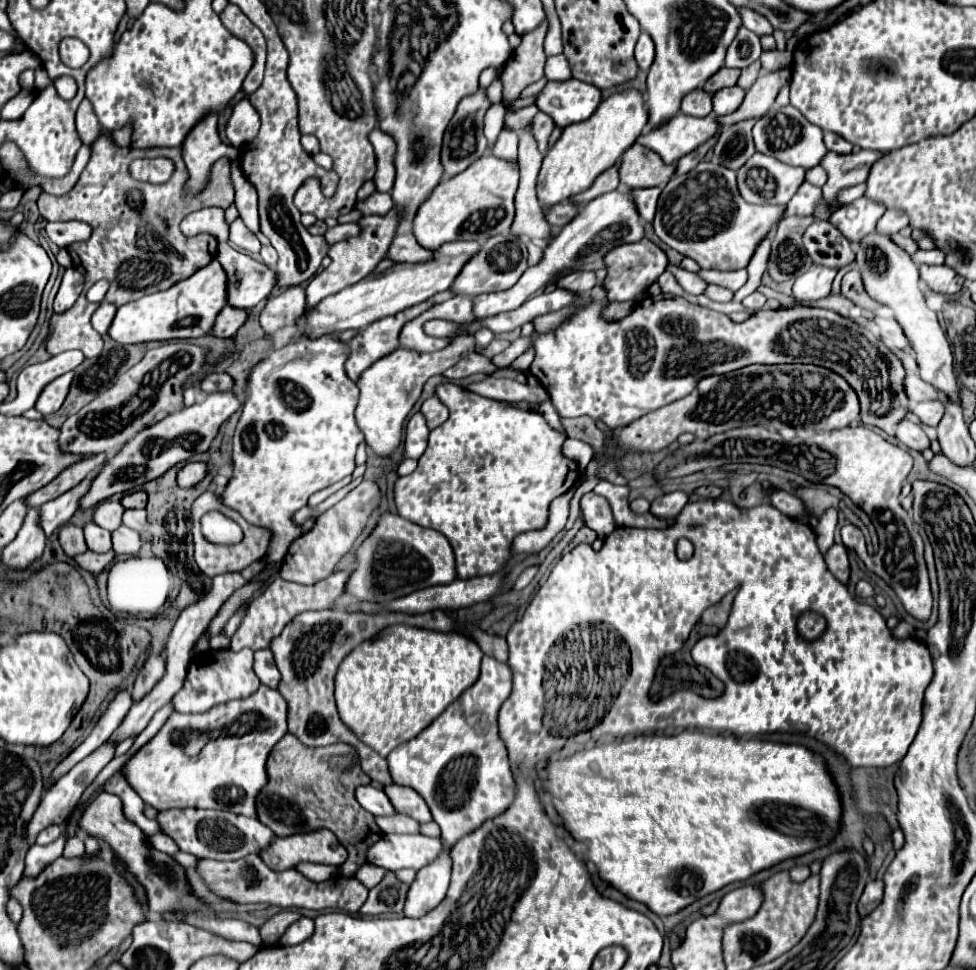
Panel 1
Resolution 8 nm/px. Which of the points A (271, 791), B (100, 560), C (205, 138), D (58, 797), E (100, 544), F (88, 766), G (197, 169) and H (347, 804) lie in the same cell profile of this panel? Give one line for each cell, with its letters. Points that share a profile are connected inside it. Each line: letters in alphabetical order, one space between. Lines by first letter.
A H
B
C G
D F
E

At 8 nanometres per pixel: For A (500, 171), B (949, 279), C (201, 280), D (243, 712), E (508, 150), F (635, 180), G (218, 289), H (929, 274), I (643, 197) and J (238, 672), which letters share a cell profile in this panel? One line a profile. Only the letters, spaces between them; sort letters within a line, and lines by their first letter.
A
B H
C G
D
E
F
I
J

